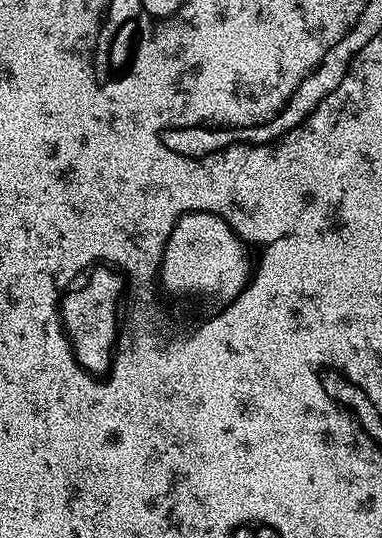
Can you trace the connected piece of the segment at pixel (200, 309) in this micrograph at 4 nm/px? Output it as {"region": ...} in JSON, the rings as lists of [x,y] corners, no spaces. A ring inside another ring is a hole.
{"region":[[[195,206],[195,210],[179,210],[179,214],[175,214],[175,222],[171,222],[171,230],[167,230],[167,238],[163,238],[163,250],[159,250],[160,261],[155,262],[159,270],[151,270],[151,274],[131,274],[127,266],[119,266],[119,262],[111,262],[111,258],[91,258],[87,266],[79,266],[79,270],[75,270],[75,274],[71,274],[71,278],[67,278],[63,286],[59,286],[59,298],[55,298],[55,318],[59,318],[59,334],[63,334],[63,342],[67,342],[67,354],[71,354],[71,362],[79,366],[79,374],[83,374],[83,378],[91,378],[91,382],[111,382],[111,374],[115,374],[115,362],[119,362],[123,354],[163,354],[163,350],[179,350],[183,342],[195,342],[195,338],[203,334],[203,326],[211,326],[215,318],[223,318],[223,314],[227,314],[227,310],[231,310],[231,306],[235,306],[235,302],[239,302],[239,298],[243,298],[243,294],[247,294],[251,286],[259,286],[259,266],[263,266],[263,258],[267,258],[267,246],[271,246],[271,242],[255,242],[255,238],[247,238],[247,234],[239,234],[239,230],[231,226],[231,218],[223,218],[219,210],[199,210],[199,206]],[[189,216],[213,216],[221,220],[229,230],[229,234],[233,236],[233,240],[237,242],[237,246],[241,248],[245,260],[245,278],[239,290],[233,292],[231,296],[193,287],[173,288],[167,284],[165,278],[161,278],[159,270],[165,270],[165,258],[167,258],[167,248],[171,244],[171,238],[179,228],[179,224]],[[100,273],[110,274],[113,279],[114,314],[106,365],[102,370],[94,370],[79,358],[73,331],[67,325],[66,309],[67,299],[71,300],[73,294],[87,289],[87,286],[94,281],[95,274]]]}

